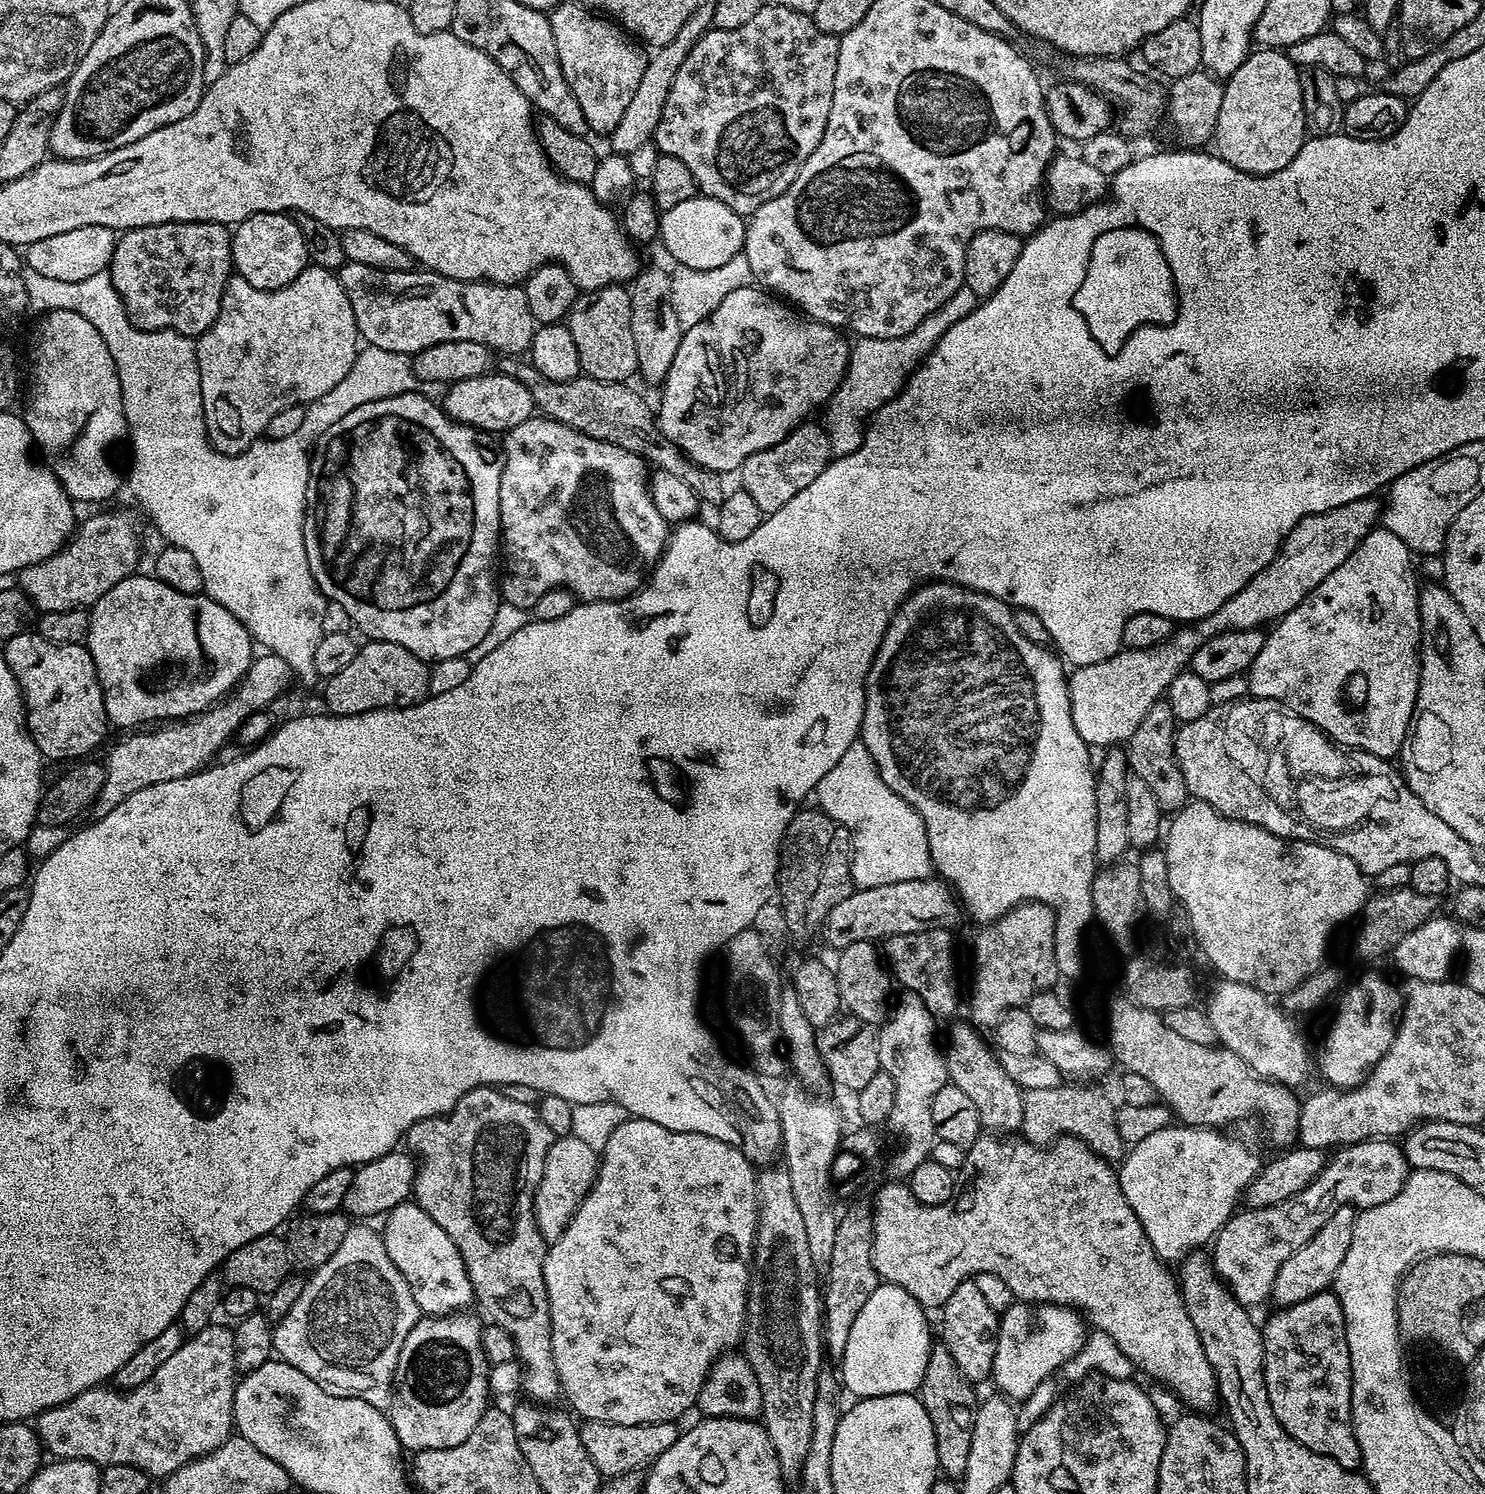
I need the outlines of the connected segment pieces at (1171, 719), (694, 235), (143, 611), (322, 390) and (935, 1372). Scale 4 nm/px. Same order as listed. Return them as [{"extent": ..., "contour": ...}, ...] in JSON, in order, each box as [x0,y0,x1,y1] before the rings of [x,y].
[{"extent":[1124,702,1189,814],"contour":[[[1158,702],[1150,706],[1146,718],[1138,722],[1138,730],[1126,742],[1124,751],[1128,761],[1129,771],[1141,778],[1146,786],[1157,798],[1161,811],[1174,814],[1181,810],[1189,801],[1188,787],[1182,776],[1180,767],[1177,766],[1175,754],[1175,739],[1178,721],[1172,708],[1167,702]]]},{"extent":[658,194,747,270],"contour":[[[697,194],[694,199],[686,199],[677,207],[680,208],[680,220],[668,220],[668,216],[661,213],[658,237],[677,265],[696,270],[713,269],[743,251],[747,228],[745,219],[724,202]]]},{"extent":[86,575,254,728],"contour":[[[140,575],[127,576],[125,580],[118,582],[118,586],[106,590],[106,594],[102,594],[102,598],[98,598],[98,602],[92,605],[88,612],[86,647],[96,667],[98,682],[102,686],[108,719],[115,727],[117,724],[120,728],[132,728],[135,724],[148,724],[151,720],[160,720],[156,722],[175,722],[185,716],[195,716],[197,712],[211,708],[213,704],[225,699],[232,689],[240,683],[240,679],[244,677],[246,670],[252,665],[254,659],[254,651],[252,652],[254,641],[252,636],[246,630],[246,626],[242,622],[238,622],[238,618],[234,618],[234,614],[230,614],[230,610],[226,610],[226,606],[214,602],[206,594],[174,590],[170,586],[166,586],[166,582],[157,580],[155,575]]]},{"extent":[195,266,358,456],"contour":[[[306,266],[294,282],[269,292],[250,286],[246,278],[229,276],[218,318],[195,345],[208,440],[222,454],[236,456],[267,433],[274,414],[311,404],[350,374],[358,351],[358,333],[339,275],[330,268]]]},{"extent":[918,1342,978,1478],"contour":[[[942,1342],[932,1345],[932,1353],[926,1362],[926,1374],[922,1378],[918,1395],[926,1414],[930,1414],[930,1426],[934,1426],[934,1442],[938,1446],[939,1471],[948,1478],[963,1477],[966,1458],[970,1458],[970,1438],[974,1438],[974,1418],[978,1407],[973,1381],[965,1378],[954,1366],[950,1350]]]}]

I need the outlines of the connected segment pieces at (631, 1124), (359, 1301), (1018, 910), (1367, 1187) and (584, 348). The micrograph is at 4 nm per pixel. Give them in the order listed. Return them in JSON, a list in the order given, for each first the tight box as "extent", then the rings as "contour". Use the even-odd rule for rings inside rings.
[{"extent":[544,1118,760,1426],"contour":[[[639,1118],[623,1120],[614,1134],[610,1134],[603,1152],[598,1156],[595,1184],[572,1215],[572,1221],[564,1227],[562,1235],[551,1241],[544,1253],[544,1281],[552,1319],[554,1366],[560,1379],[563,1399],[568,1399],[567,1407],[577,1417],[622,1426],[638,1426],[667,1420],[676,1422],[683,1412],[693,1411],[712,1363],[723,1353],[735,1349],[744,1334],[750,1279],[750,1264],[745,1257],[751,1253],[756,1239],[756,1218],[760,1210],[760,1201],[756,1198],[757,1179],[757,1169],[751,1160],[745,1158],[741,1149],[726,1142],[718,1142],[718,1138],[710,1138],[706,1134],[666,1130],[666,1126],[658,1126],[658,1122]],[[720,1240],[729,1240],[745,1261],[740,1256],[723,1256],[719,1248]]]},{"extent":[272,1226,421,1394],"contour":[[[352,1226],[346,1238],[340,1240],[338,1250],[334,1250],[328,1261],[307,1277],[298,1302],[294,1302],[290,1312],[275,1325],[272,1347],[279,1359],[302,1370],[306,1378],[316,1380],[340,1394],[364,1394],[367,1393],[371,1376],[380,1376],[384,1384],[393,1383],[398,1354],[402,1354],[402,1342],[406,1342],[406,1334],[414,1330],[421,1316],[406,1278],[398,1266],[390,1262],[390,1254],[386,1254],[383,1235],[377,1229],[375,1232],[372,1228]]]},{"extent":[972,902,1062,1029],"contour":[[[1029,902],[1012,908],[993,924],[985,924],[979,929],[972,944],[972,956],[976,959],[976,973],[972,976],[972,1017],[973,1025],[981,1029],[991,1029],[1011,1008],[1022,1008],[1030,1003],[1036,994],[1054,988],[1062,968],[1058,963],[1056,946],[1056,916],[1051,904]]]},{"extent":[1210,1138,1410,1306],"contour":[[[1392,1138],[1345,1144],[1333,1156],[1336,1157],[1325,1163],[1318,1178],[1314,1178],[1306,1190],[1294,1194],[1294,1198],[1286,1198],[1286,1202],[1278,1202],[1278,1206],[1245,1207],[1233,1214],[1216,1235],[1210,1248],[1212,1265],[1238,1303],[1253,1306],[1264,1299],[1267,1301],[1274,1278],[1278,1278],[1278,1270],[1282,1270],[1282,1262],[1286,1262],[1294,1250],[1302,1250],[1339,1208],[1351,1206],[1363,1210],[1390,1202],[1410,1175],[1403,1147]]]},{"extent":[566,284,638,384],"contour":[[[611,284],[589,292],[581,291],[577,295],[574,306],[568,311],[566,323],[574,338],[574,346],[578,346],[578,362],[583,375],[615,384],[631,381],[631,376],[637,375],[638,350],[634,346],[634,334],[630,330],[630,298],[628,294],[629,289],[619,284]]]}]

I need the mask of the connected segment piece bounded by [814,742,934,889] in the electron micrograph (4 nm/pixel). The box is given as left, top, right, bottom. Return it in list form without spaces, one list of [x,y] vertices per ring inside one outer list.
[[[862,742],[854,743],[838,763],[830,769],[830,774],[822,778],[822,782],[814,793],[820,799],[819,811],[834,820],[841,829],[852,835],[850,845],[850,861],[852,883],[857,889],[885,886],[886,883],[910,882],[911,880],[927,880],[933,875],[932,855],[926,838],[926,826],[915,808],[911,808],[905,800],[898,798],[886,782],[882,782],[882,774],[878,774],[878,766],[866,750]]]

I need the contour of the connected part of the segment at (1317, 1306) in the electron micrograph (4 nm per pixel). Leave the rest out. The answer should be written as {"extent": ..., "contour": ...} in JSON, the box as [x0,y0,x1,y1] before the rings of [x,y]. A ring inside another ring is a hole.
{"extent":[1262,1291,1361,1469],"contour":[[[1335,1291],[1319,1292],[1302,1302],[1292,1304],[1288,1308],[1277,1307],[1275,1311],[1276,1313],[1268,1321],[1263,1321],[1262,1324],[1264,1334],[1264,1377],[1266,1378],[1266,1394],[1268,1395],[1270,1406],[1274,1410],[1274,1418],[1278,1418],[1278,1422],[1284,1427],[1286,1434],[1290,1434],[1290,1438],[1302,1442],[1302,1446],[1314,1450],[1314,1454],[1329,1456],[1334,1462],[1338,1462],[1338,1466],[1342,1466],[1343,1468],[1359,1469],[1361,1463],[1358,1438],[1354,1438],[1354,1430],[1352,1429],[1352,1367],[1350,1366],[1350,1350],[1346,1342],[1346,1322],[1342,1314],[1342,1306],[1338,1302]]]}

